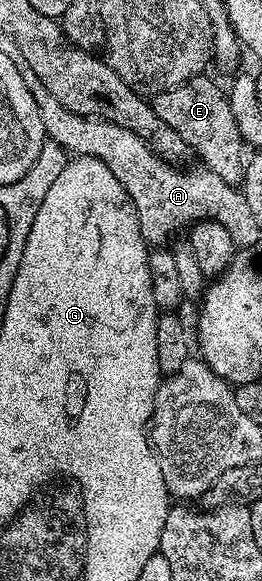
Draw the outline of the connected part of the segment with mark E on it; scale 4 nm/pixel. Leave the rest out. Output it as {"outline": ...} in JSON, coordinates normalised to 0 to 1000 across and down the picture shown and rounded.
{"outline":[[[763,127],[740,131],[737,136],[706,139],[691,148],[653,151],[641,158],[599,162],[576,174],[576,188],[599,196],[599,203],[615,203],[660,224],[676,224],[676,231],[691,231],[691,238],[710,244],[718,256],[733,263],[748,262],[763,269],[771,287],[794,289],[813,299],[828,299],[828,306],[859,306],[859,313],[912,320],[924,318],[935,287],[935,250],[920,238],[920,224],[905,224],[905,210],[889,203],[889,189],[866,174],[870,160],[851,158],[805,138],[786,138],[786,129]]]}

